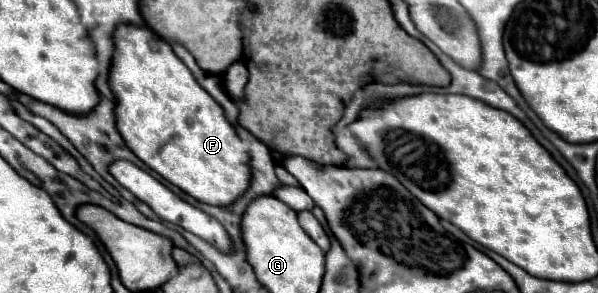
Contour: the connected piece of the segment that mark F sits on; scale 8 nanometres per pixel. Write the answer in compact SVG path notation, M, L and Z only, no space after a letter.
M122 24L114 30L112 36L116 50L110 70L110 86L118 98L118 130L128 148L146 166L150 166L154 172L178 186L188 196L212 206L230 206L232 202L236 202L250 184L250 152L238 138L234 126L226 120L224 108L216 104L216 100L212 100L212 96L208 96L204 88L200 88L186 64L172 52L170 44L160 40L150 28Z

